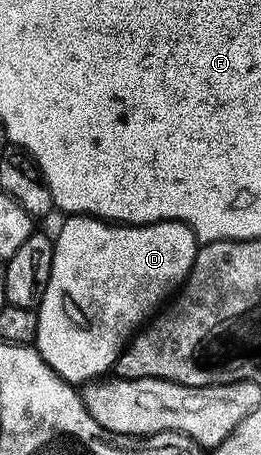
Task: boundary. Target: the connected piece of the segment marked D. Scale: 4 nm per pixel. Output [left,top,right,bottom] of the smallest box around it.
[33,216,197,384]

